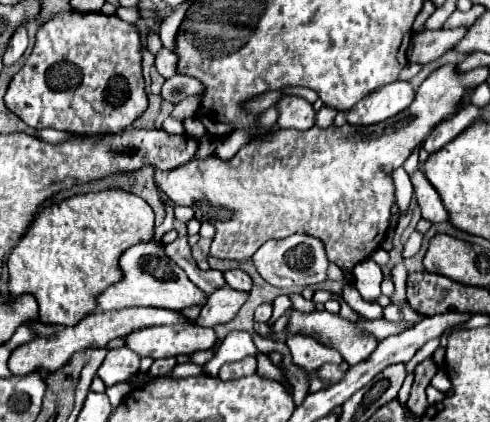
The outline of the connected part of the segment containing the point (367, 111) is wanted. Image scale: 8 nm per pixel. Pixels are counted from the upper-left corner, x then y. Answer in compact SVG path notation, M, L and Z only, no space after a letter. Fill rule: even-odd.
M392 82L370 96L364 96L354 108L348 110L348 124L372 126L396 116L414 100L414 88L408 82Z

